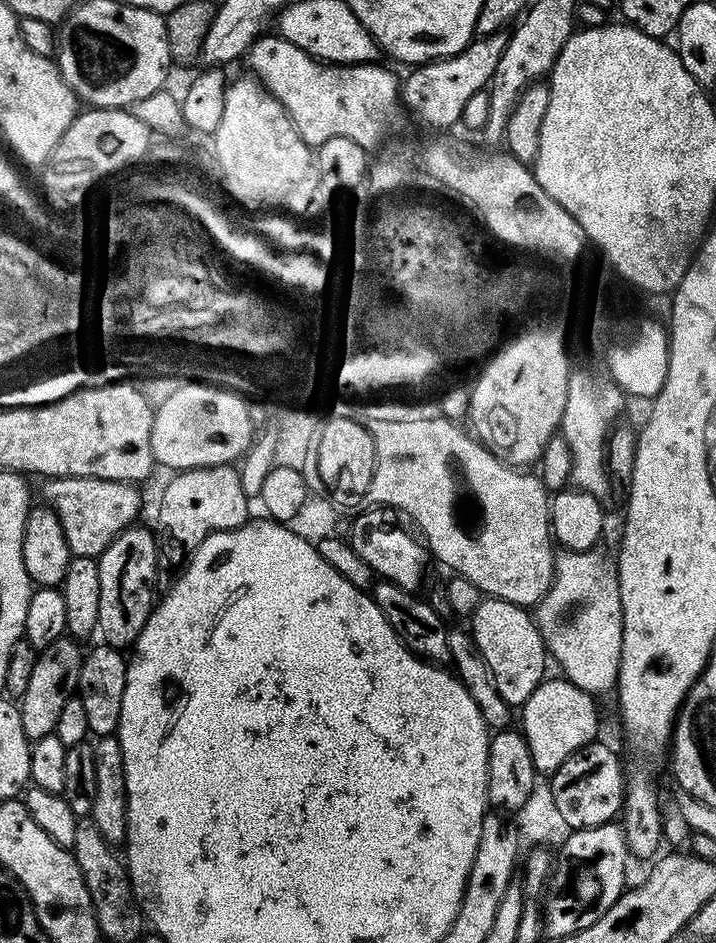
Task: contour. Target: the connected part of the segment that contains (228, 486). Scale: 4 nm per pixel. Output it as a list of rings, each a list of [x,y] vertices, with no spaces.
[[[227,464],[180,470],[173,476],[176,477],[165,486],[160,496],[154,535],[159,555],[180,566],[210,534],[225,532],[246,523],[249,519],[248,497],[242,492],[239,471]]]

